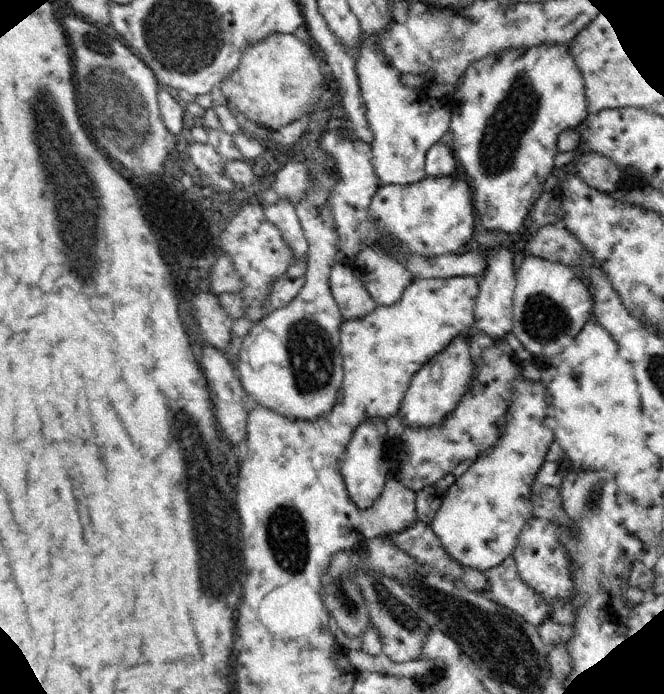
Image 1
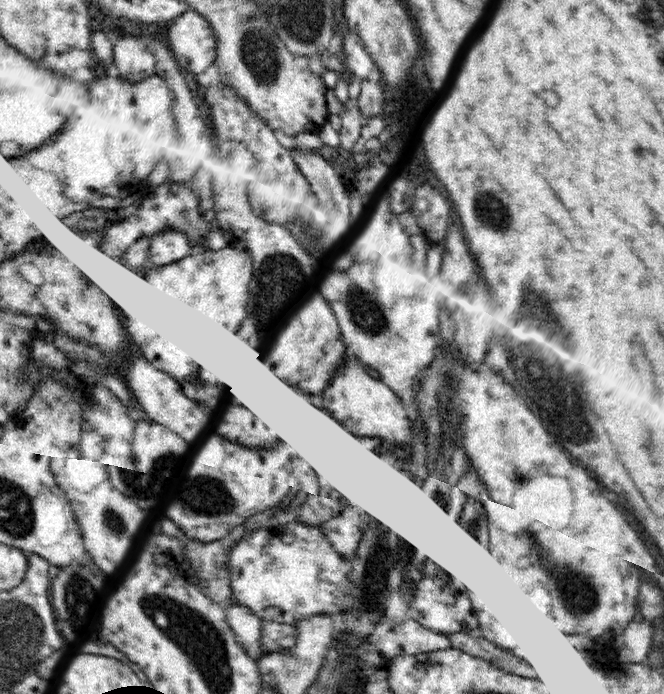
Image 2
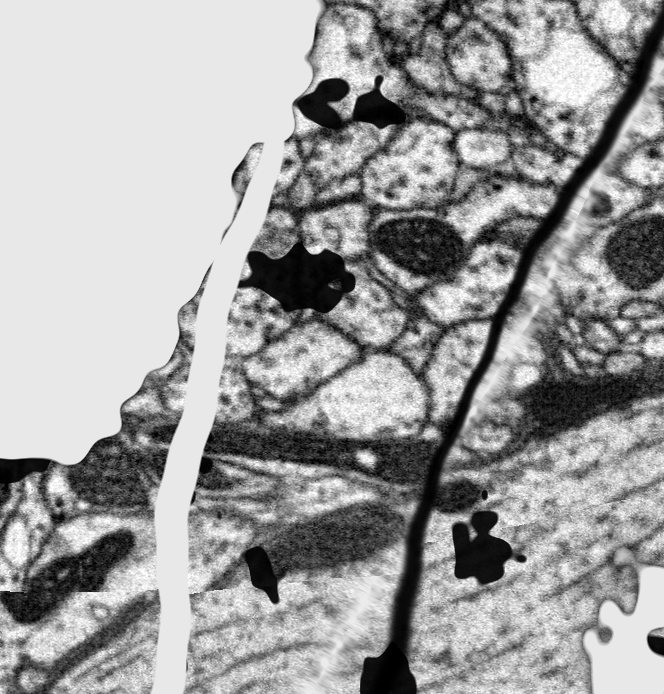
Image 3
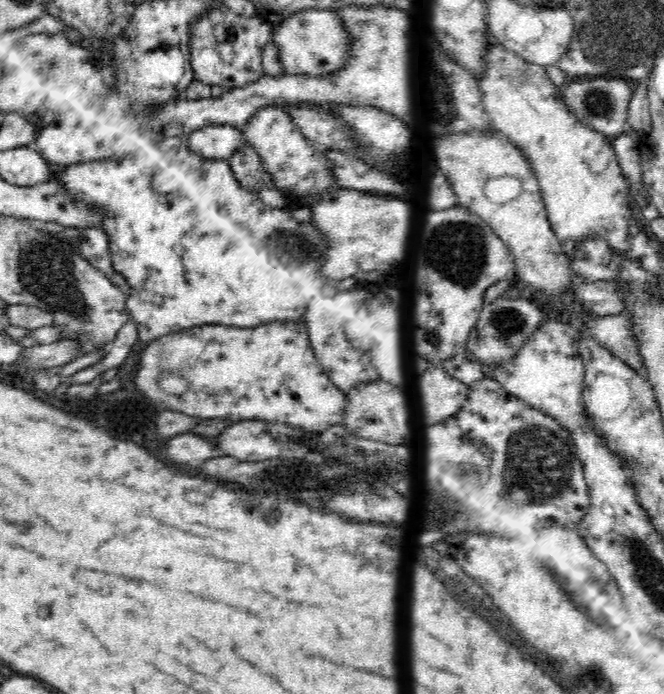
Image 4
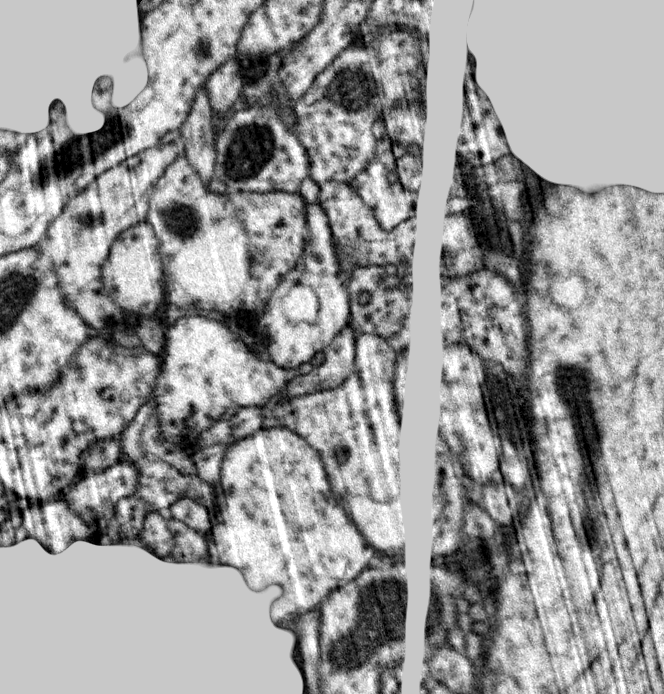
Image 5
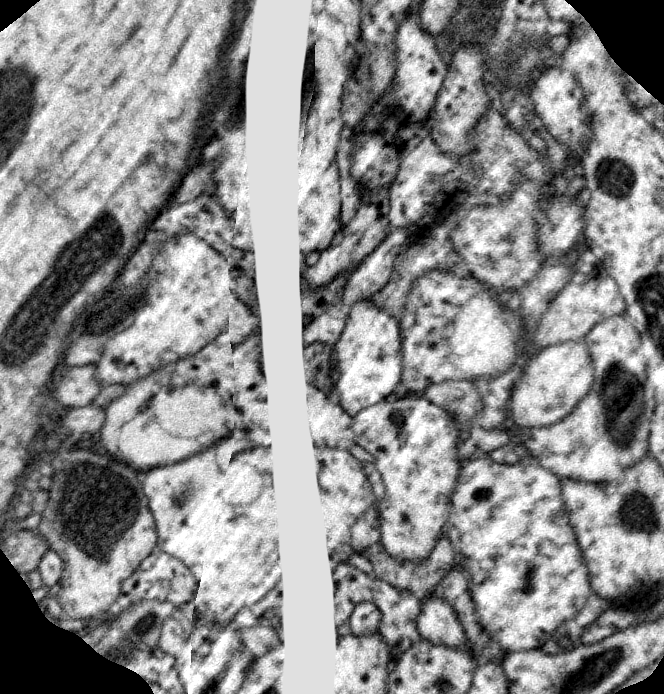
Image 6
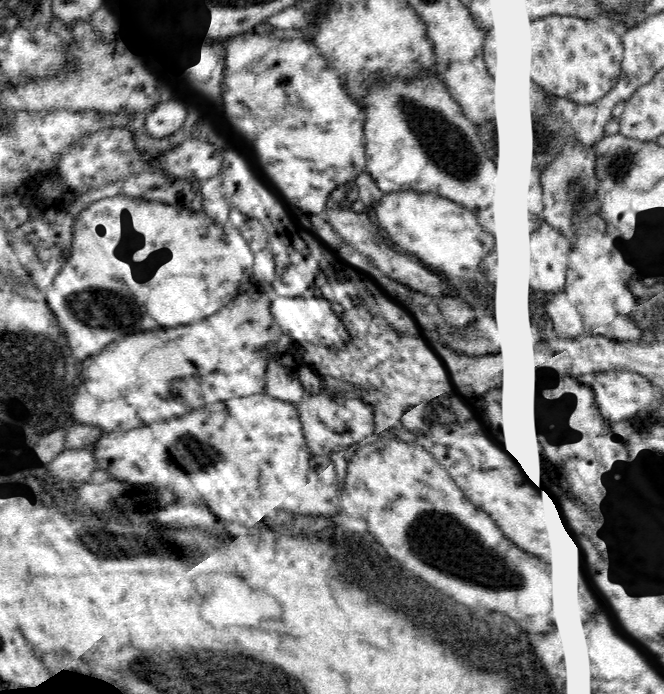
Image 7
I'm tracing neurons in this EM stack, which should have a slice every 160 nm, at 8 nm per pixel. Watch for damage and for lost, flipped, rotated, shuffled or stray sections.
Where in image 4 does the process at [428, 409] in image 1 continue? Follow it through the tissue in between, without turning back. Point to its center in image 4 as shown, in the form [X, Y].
[370, 232]

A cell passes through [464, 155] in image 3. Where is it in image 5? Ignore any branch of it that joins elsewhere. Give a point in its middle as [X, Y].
[155, 533]

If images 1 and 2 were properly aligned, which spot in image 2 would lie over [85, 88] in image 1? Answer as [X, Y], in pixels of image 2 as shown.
[406, 1]

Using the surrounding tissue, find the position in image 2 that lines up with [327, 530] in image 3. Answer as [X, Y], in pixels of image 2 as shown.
[534, 367]

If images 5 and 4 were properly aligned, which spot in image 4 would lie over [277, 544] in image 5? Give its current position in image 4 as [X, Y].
[173, 259]

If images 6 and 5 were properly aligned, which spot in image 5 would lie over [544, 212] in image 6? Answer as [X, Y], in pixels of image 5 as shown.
[239, 117]

